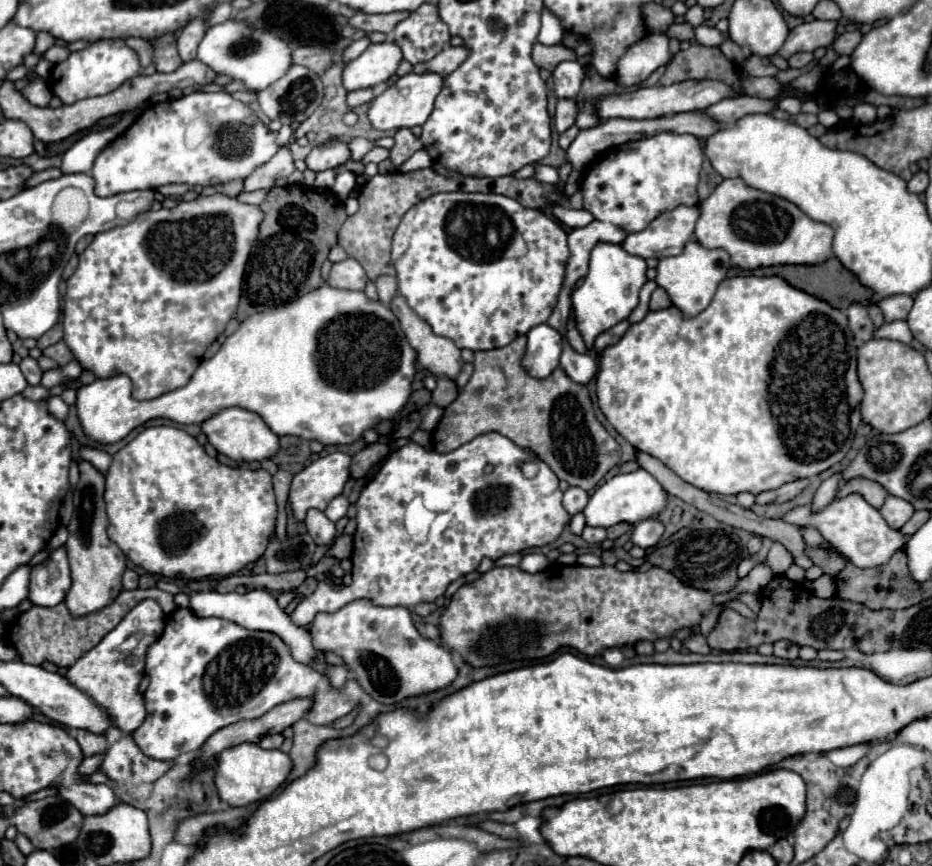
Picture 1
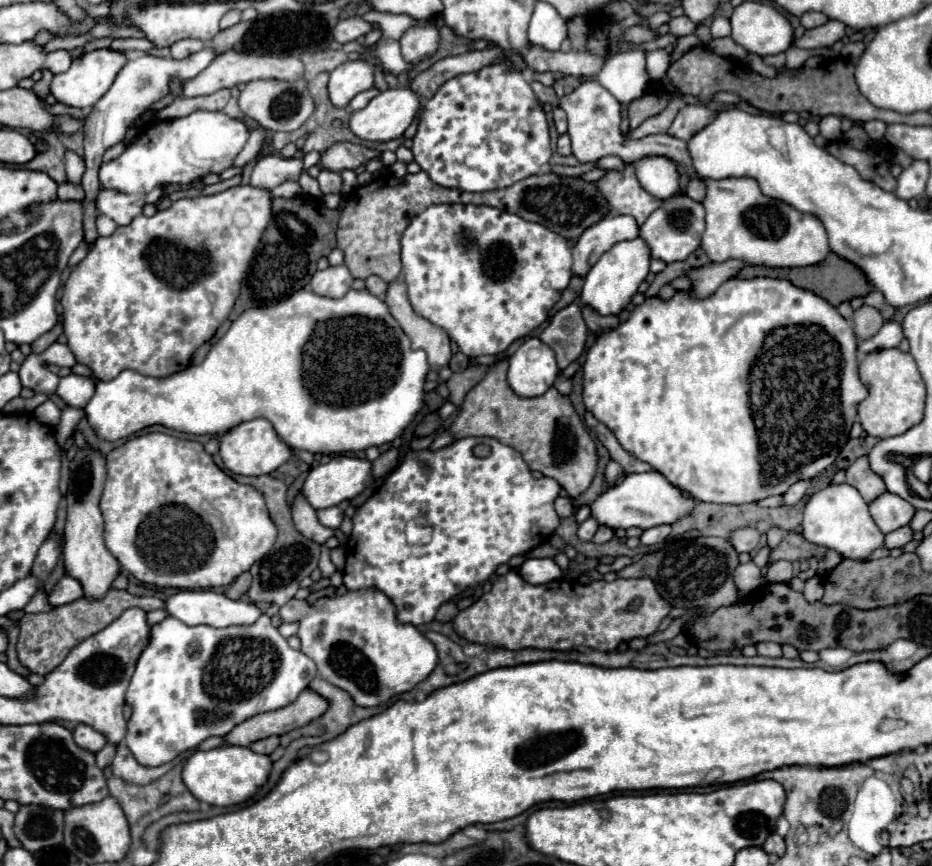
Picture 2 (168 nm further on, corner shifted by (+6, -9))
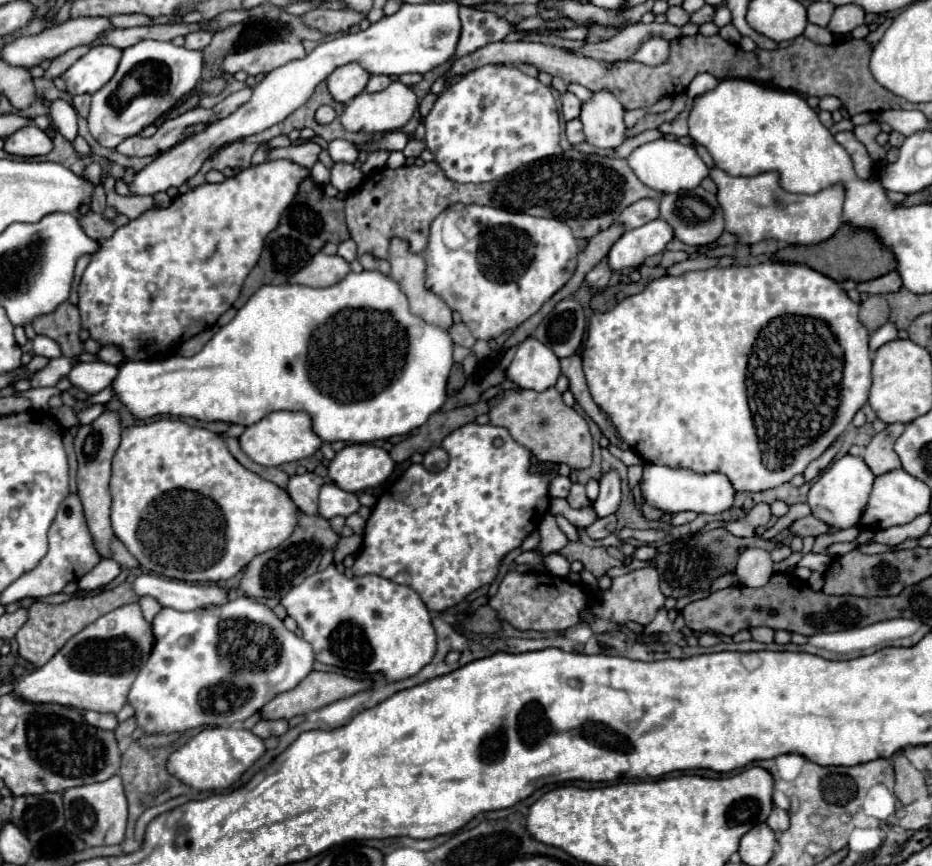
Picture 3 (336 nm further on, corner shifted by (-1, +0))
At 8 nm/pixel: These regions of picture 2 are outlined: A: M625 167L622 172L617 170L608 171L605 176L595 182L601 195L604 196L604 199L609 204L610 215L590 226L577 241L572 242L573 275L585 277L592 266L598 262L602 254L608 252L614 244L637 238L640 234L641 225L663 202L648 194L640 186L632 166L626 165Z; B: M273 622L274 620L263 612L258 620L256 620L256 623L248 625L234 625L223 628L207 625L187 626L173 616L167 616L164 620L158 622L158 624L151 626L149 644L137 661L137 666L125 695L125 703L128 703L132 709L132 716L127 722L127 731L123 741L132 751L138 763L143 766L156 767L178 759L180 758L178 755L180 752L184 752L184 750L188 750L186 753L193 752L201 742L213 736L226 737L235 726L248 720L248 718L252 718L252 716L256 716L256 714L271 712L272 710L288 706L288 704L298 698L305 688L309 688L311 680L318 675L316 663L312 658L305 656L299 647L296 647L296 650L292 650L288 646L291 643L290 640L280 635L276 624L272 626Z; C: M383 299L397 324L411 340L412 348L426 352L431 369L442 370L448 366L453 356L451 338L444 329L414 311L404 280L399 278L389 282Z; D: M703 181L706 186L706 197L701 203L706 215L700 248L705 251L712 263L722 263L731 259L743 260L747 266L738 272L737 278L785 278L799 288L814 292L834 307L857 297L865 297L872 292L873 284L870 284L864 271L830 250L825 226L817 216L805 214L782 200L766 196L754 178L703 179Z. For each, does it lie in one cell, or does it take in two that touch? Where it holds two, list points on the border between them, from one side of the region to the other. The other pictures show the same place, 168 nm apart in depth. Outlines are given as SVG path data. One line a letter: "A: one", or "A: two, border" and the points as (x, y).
A: two, border (610, 215), (629, 214), (640, 225)
B: one
C: one
D: two, border (831, 251), (818, 263), (810, 265), (794, 267), (772, 267), (760, 264), (747, 265)

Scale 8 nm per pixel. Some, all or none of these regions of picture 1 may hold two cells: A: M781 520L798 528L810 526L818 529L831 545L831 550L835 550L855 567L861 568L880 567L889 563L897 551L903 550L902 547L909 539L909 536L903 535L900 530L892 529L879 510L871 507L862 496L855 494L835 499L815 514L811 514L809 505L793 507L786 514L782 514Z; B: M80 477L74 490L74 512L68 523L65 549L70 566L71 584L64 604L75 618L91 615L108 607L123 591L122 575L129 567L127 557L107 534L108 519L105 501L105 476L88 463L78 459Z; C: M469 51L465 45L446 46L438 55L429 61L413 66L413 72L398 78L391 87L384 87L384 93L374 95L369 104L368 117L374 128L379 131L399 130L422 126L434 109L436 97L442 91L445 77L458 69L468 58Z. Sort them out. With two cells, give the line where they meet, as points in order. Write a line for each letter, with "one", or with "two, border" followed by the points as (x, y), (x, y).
A: one
B: one
C: two, border (413, 72), (417, 74), (436, 72), (444, 77)

